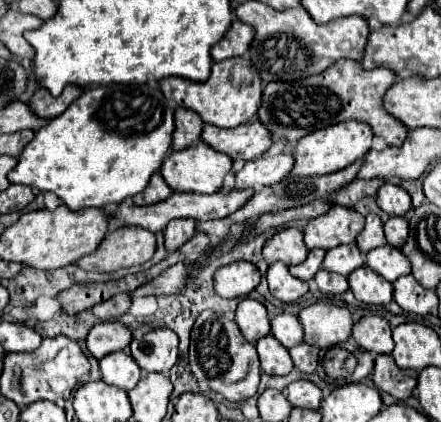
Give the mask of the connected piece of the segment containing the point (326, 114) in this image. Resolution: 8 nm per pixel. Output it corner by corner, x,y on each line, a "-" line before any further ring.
353,59
337,61
333,69
327,69
317,77
305,77
291,83
267,83
257,119
263,121
273,133
273,141
277,141
279,137
287,137
291,143
295,143
317,129
325,129
327,125
357,119
369,123
373,133
385,137
389,145
401,145
407,139
409,129
405,129
405,125
389,115
383,107
385,91
393,83
395,73
385,67
367,71
361,67
361,63

